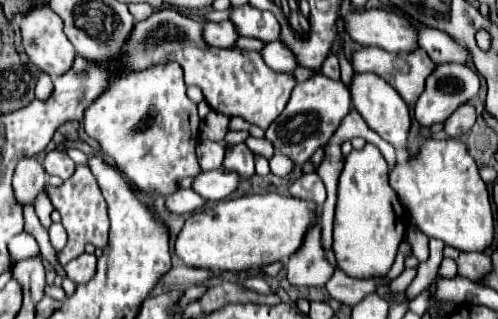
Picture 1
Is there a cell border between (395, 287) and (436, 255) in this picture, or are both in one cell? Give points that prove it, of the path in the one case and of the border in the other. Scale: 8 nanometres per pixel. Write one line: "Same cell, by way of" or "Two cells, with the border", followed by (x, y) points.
Two cells, with the border (405, 293), (406, 289), (408, 289), (408, 287), (410, 286), (410, 283), (412, 283), (412, 281), (416, 278), (418, 269)

